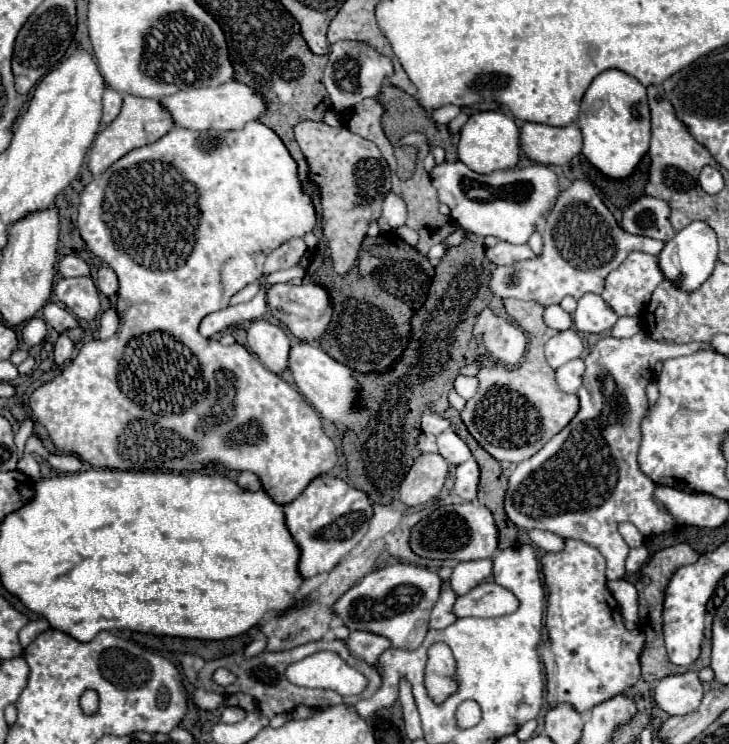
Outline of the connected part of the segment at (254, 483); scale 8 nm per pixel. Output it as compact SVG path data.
M241 473L237 483L239 483L239 487L243 487L243 489L247 489L247 491L259 491L259 489L261 489L261 481L259 481L259 477L253 475L253 473Z

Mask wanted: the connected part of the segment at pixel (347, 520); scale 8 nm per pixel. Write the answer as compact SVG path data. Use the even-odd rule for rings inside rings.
M317 477L289 505L283 507L285 525L299 545L299 575L309 579L317 573L331 571L367 533L373 517L371 501L365 493L341 481L339 477Z

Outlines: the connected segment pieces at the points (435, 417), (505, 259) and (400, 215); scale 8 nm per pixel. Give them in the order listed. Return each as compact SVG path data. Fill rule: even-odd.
M427 411L421 417L421 429L423 429L423 433L437 435L437 433L443 433L445 429L449 429L449 421L443 415L439 415L439 413Z
M505 241L497 243L495 247L487 249L487 257L495 263L495 265L511 265L515 261L525 261L525 259L533 259L533 251L529 249L529 245L509 245Z
M389 193L383 201L383 219L391 229L405 225L407 207L405 207L405 201L401 197L397 197L395 193Z

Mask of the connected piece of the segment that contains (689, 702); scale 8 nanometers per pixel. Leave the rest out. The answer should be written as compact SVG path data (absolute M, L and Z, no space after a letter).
M687 671L683 675L671 675L657 683L655 703L669 715L685 715L701 705L703 685L697 671Z

